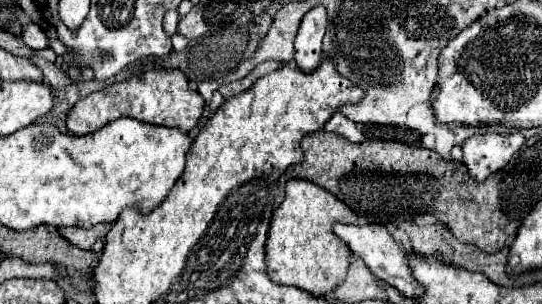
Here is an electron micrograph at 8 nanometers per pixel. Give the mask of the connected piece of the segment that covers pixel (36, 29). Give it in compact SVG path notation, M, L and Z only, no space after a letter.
M31 23L31 25L27 25L27 27L23 29L23 41L25 41L27 47L31 47L31 49L35 49L35 51L41 51L41 49L47 49L47 47L49 47L47 35L45 35L43 29L41 29L39 25L35 25L35 23Z

